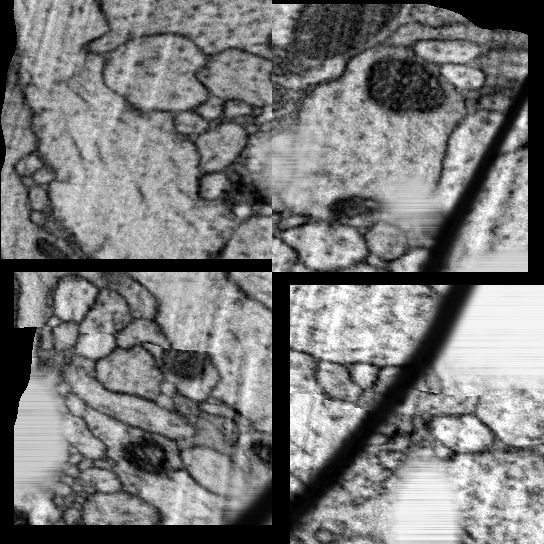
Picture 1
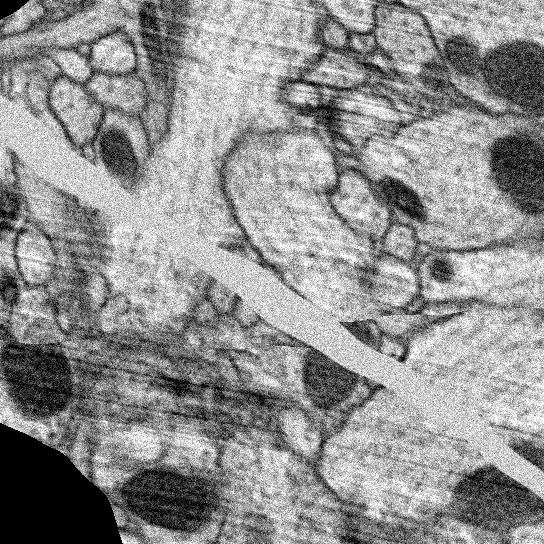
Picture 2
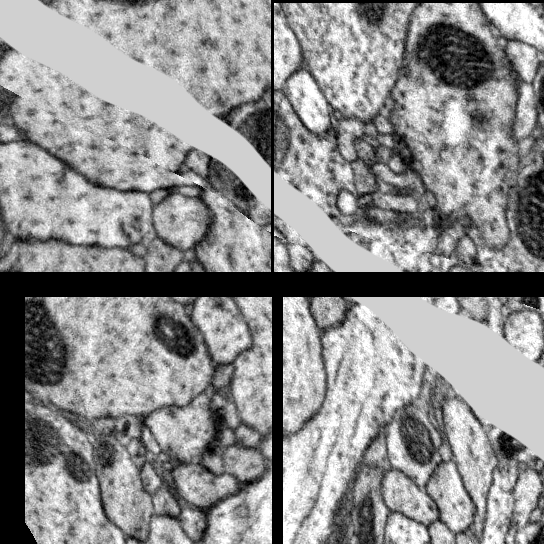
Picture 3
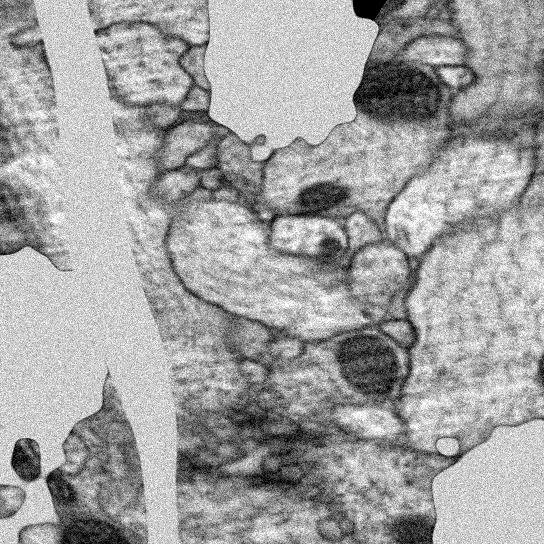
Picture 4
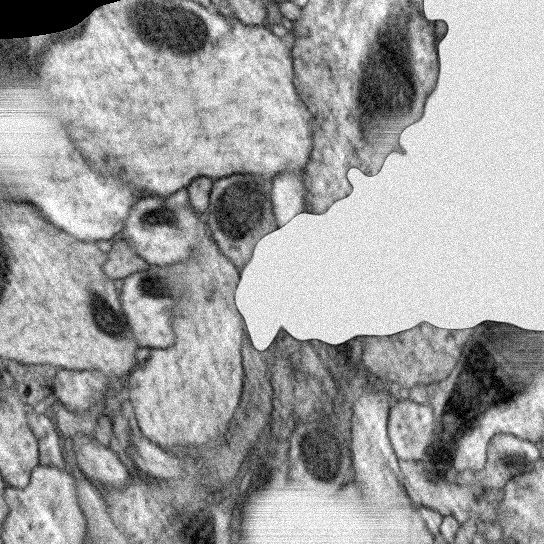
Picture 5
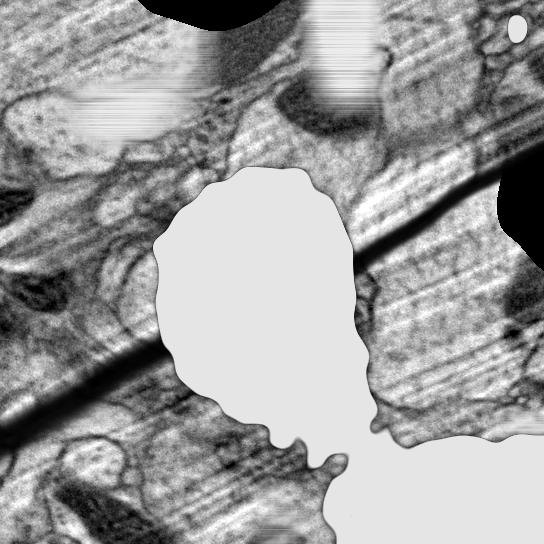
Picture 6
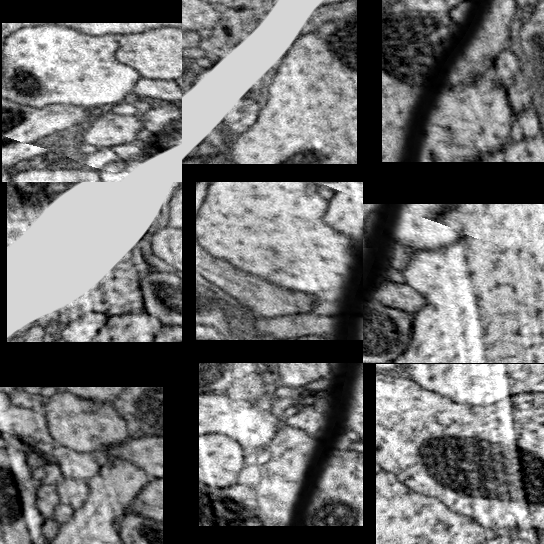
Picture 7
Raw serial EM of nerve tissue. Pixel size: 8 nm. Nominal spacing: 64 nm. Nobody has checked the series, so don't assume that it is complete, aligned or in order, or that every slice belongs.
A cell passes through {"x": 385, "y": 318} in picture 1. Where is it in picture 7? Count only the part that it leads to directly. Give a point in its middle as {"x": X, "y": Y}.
{"x": 279, "y": 237}

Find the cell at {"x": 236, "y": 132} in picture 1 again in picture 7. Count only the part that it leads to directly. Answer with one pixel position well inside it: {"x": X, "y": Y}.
{"x": 113, "y": 129}

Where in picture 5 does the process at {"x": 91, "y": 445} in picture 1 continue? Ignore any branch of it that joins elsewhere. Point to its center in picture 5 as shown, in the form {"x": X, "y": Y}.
{"x": 425, "y": 522}

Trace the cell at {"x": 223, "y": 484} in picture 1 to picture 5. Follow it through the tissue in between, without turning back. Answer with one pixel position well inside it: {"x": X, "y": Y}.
{"x": 410, "y": 424}

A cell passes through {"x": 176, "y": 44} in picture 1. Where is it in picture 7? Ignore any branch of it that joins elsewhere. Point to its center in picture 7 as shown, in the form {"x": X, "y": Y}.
{"x": 50, "y": 66}

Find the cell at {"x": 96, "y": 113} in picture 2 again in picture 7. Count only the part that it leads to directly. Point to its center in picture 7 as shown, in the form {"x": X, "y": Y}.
{"x": 79, "y": 425}

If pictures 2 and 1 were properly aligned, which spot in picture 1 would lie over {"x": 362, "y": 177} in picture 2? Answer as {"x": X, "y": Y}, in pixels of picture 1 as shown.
{"x": 306, "y": 228}

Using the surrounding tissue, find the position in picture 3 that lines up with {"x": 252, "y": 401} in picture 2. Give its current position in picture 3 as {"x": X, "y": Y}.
{"x": 346, "y": 136}

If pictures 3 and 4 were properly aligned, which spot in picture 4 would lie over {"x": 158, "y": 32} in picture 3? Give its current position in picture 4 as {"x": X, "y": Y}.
{"x": 516, "y": 332}

